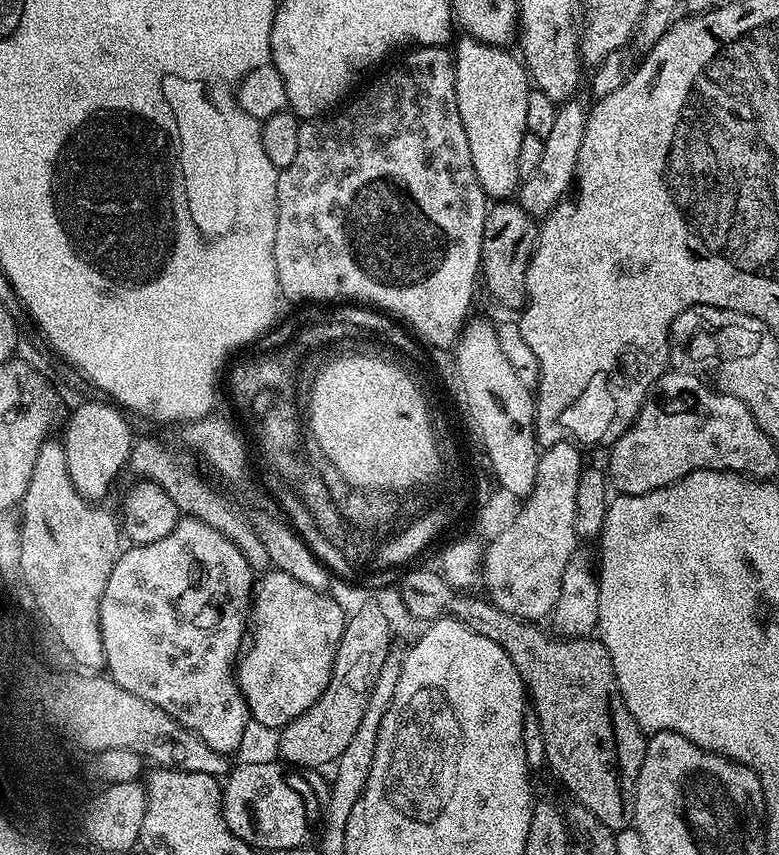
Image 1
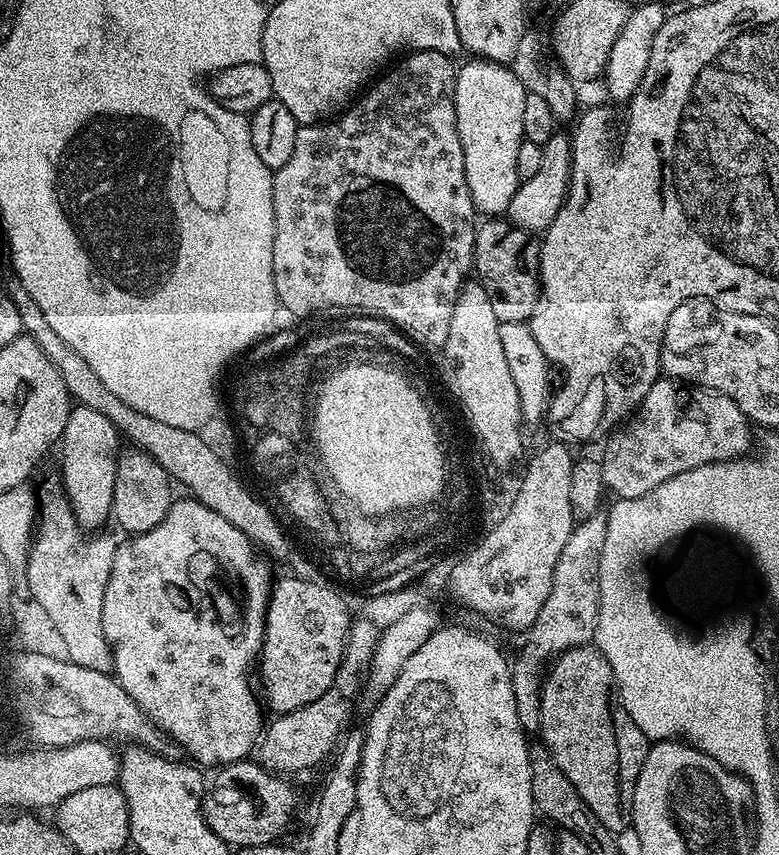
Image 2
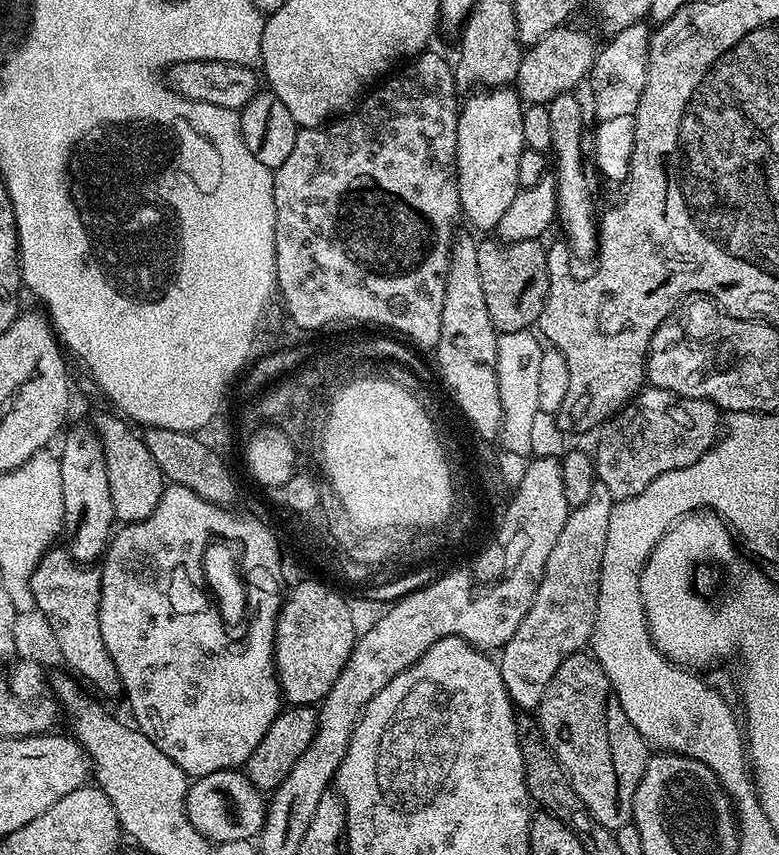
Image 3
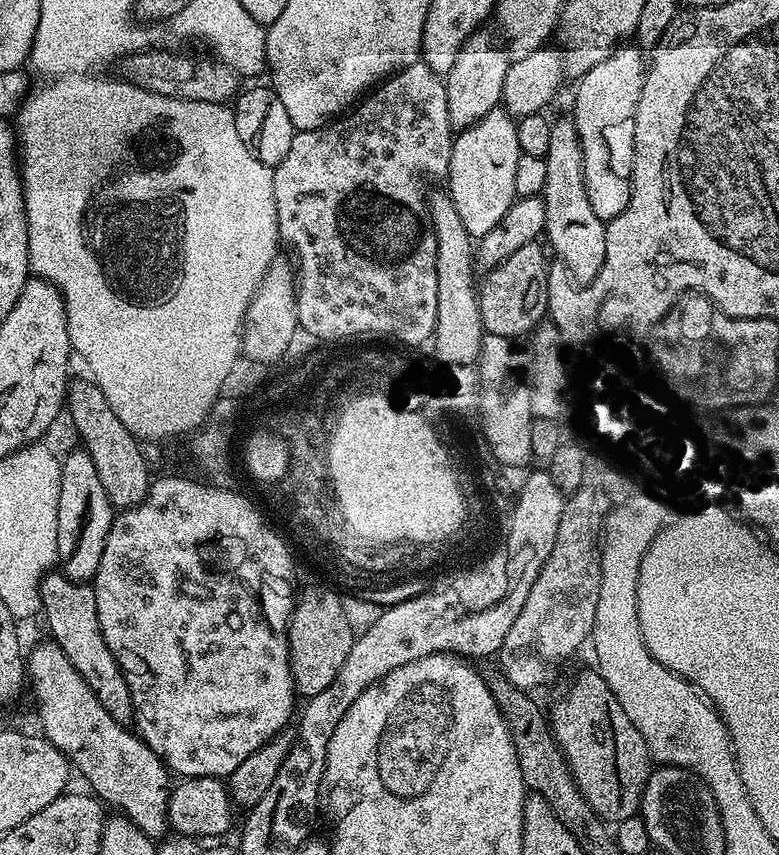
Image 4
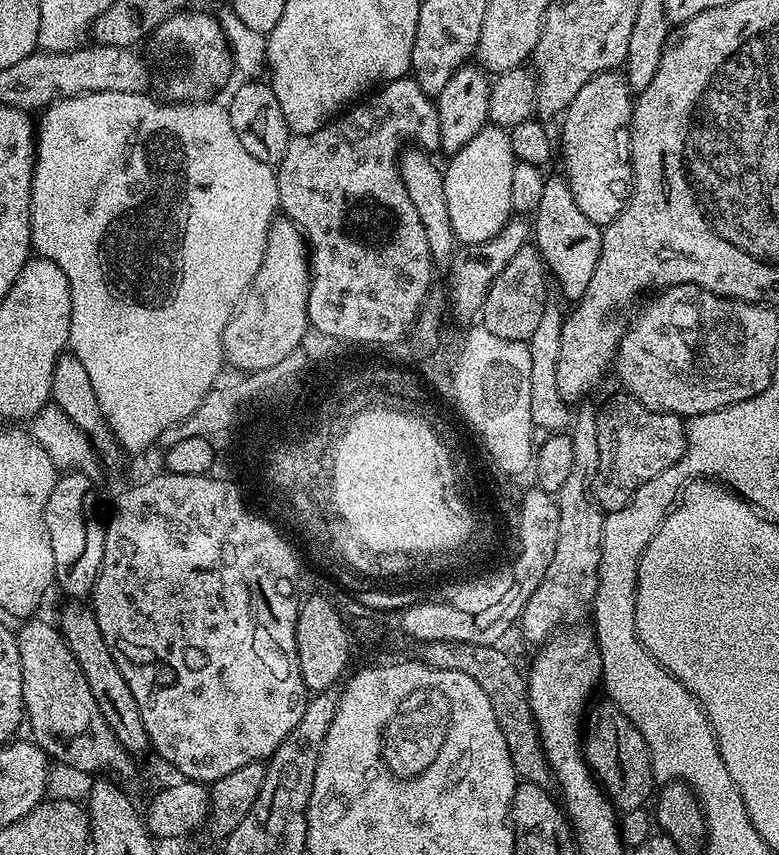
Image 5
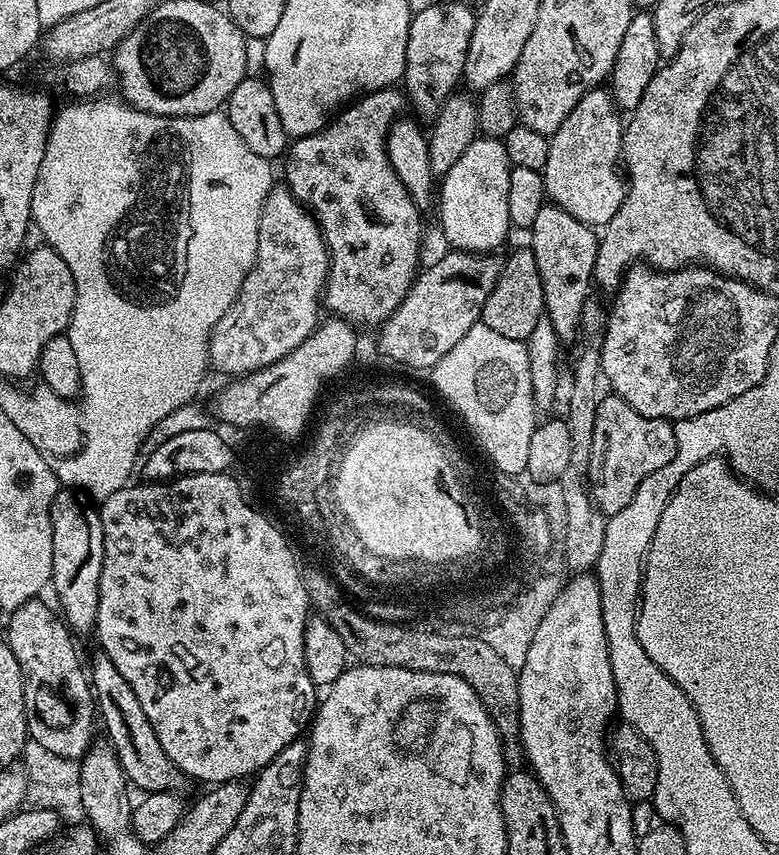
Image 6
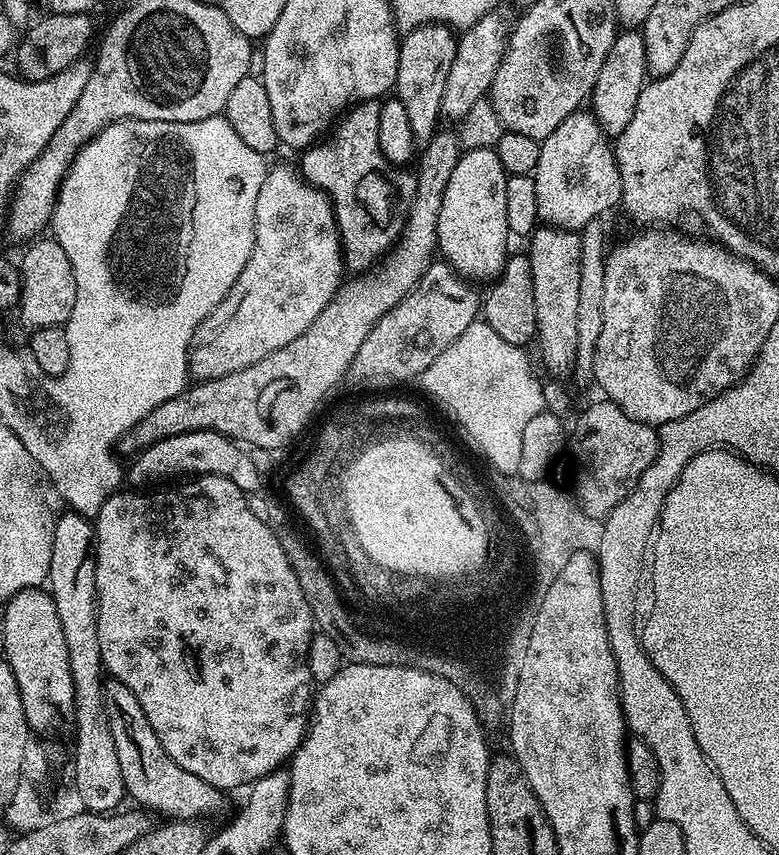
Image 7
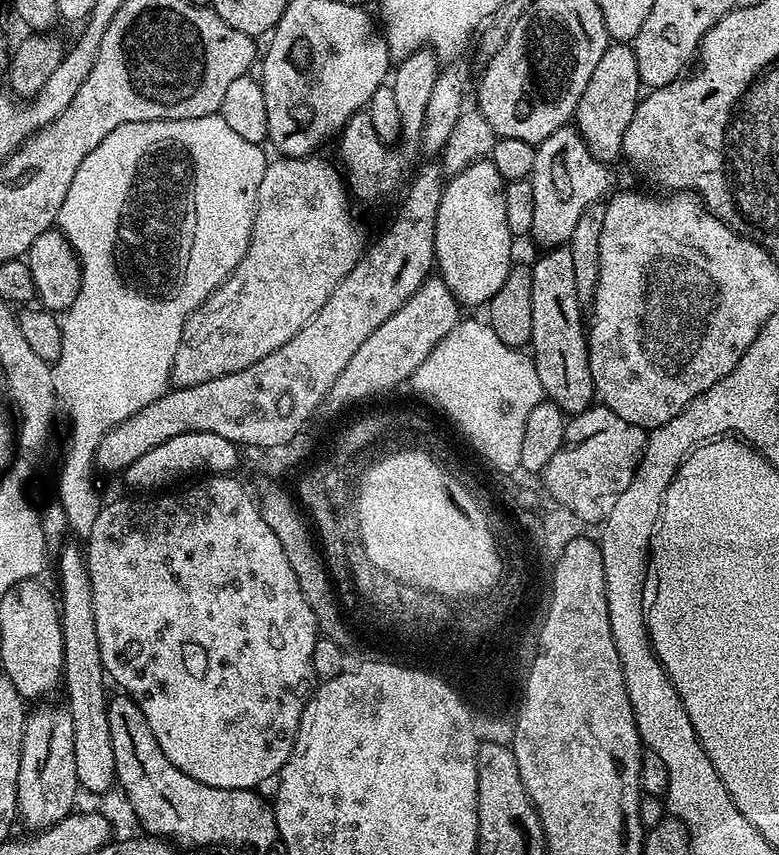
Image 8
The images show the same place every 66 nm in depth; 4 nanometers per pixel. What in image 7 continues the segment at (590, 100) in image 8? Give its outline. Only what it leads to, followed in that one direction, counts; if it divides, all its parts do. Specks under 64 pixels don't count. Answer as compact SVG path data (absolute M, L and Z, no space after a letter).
M617 31L614 46L610 46L610 54L606 54L602 70L598 70L598 78L594 82L590 97L591 111L602 126L605 136L618 137L622 130L626 130L626 126L630 126L630 118L634 118L634 106L638 106L638 94L642 94L649 76L643 31Z

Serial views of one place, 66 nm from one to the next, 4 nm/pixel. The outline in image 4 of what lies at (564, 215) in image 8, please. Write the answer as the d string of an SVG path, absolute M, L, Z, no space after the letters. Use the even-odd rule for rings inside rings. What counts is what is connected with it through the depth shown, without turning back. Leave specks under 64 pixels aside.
M621 46L615 48L598 66L590 66L586 74L579 77L576 88L576 105L570 109L570 115L578 126L578 138L584 163L584 181L586 194L594 214L602 221L613 220L626 206L632 197L632 185L629 177L624 176L612 165L612 152L608 149L607 132L619 124L627 125L636 115L638 98L642 94L646 56L639 47ZM644 55L644 56L643 56Z

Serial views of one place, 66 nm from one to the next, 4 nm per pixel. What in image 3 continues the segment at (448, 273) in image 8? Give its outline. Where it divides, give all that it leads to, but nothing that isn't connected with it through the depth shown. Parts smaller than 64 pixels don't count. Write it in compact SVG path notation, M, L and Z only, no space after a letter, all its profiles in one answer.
M512 86L476 90L471 93L468 101L463 101L457 118L457 150L456 150L456 180L460 211L463 219L469 220L476 228L495 229L496 223L502 218L504 211L514 202L514 194L520 192L518 182L518 158L524 153L522 138L522 114L525 105L520 95Z

